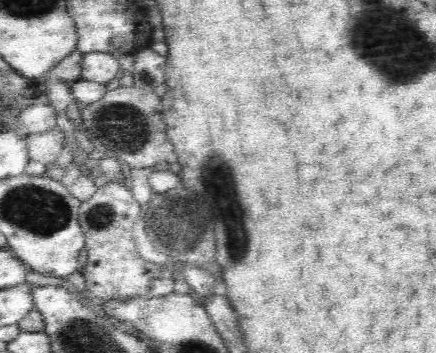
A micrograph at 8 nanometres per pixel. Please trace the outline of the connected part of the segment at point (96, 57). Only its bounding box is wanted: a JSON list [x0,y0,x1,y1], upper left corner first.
[79,52,122,85]

